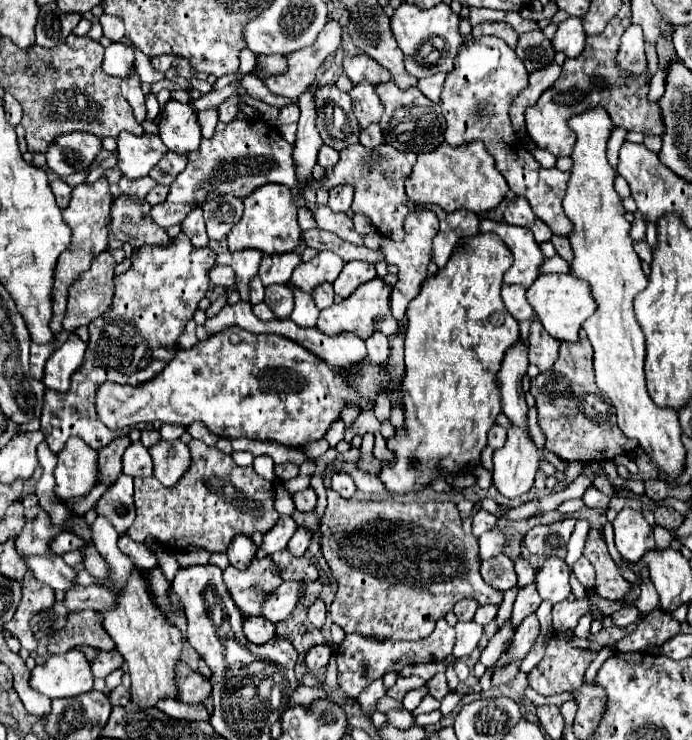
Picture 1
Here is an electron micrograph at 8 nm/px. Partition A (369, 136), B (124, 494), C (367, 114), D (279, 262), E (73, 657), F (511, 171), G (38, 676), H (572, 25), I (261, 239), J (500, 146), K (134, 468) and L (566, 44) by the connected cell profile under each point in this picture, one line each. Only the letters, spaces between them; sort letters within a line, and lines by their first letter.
A
B
C
D
E G
F J
H L
I
K

